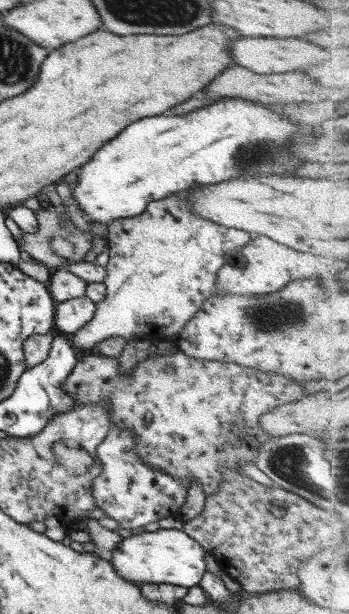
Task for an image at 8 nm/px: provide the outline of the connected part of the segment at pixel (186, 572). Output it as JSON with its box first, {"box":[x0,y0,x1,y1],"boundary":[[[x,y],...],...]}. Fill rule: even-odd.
{"box":[109,529,206,587],"boundary":[[[162,529],[154,533],[138,530],[133,536],[122,539],[112,550],[109,559],[121,578],[137,583],[167,583],[180,587],[198,586],[206,571],[206,550],[183,530]]]}

